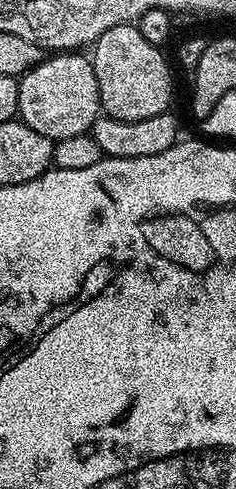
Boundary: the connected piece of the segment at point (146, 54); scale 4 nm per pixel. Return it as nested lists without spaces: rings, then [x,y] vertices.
[[[127,24],[108,28],[93,43],[92,61],[96,72],[96,84],[100,88],[101,113],[116,120],[148,120],[148,116],[160,116],[171,109],[170,101],[174,98],[174,78],[170,75],[170,66],[166,63],[163,47],[148,44],[140,36],[137,25]]]

